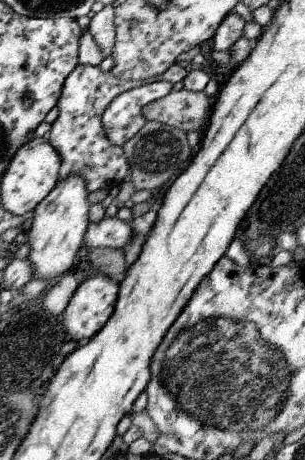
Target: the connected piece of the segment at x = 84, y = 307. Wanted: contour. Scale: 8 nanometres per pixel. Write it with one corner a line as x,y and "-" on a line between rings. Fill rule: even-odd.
92,274
73,293
63,311
63,326
77,342
91,340
115,312
120,286
107,275

